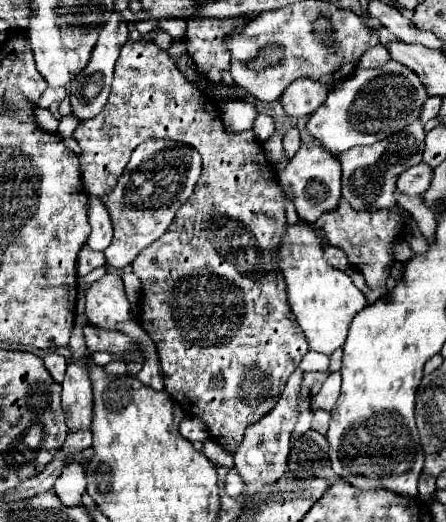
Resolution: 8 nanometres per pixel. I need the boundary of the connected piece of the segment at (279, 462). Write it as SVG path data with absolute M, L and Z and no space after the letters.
M296 369L290 375L276 407L266 417L262 417L258 423L254 423L246 429L244 441L240 443L238 451L234 453L234 467L246 481L244 499L254 495L254 491L258 491L258 487L264 487L266 483L274 483L274 479L278 479L286 471L286 461L288 461L288 453L290 453L290 433L298 421L298 411L300 411L298 397L300 397L300 389L302 389L302 379L304 379L304 371Z

